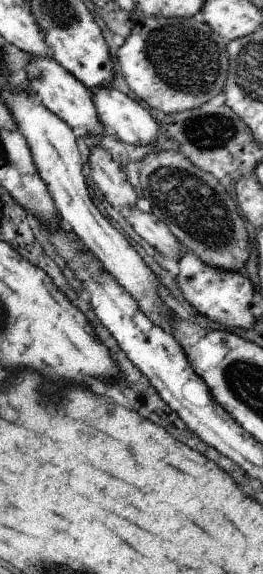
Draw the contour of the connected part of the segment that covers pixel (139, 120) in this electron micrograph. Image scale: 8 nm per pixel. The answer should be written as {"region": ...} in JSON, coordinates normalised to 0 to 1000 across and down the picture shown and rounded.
{"region":[[[422,152],[346,157],[373,207],[422,235],[494,253],[567,253],[601,239],[578,195],[464,159]]]}

